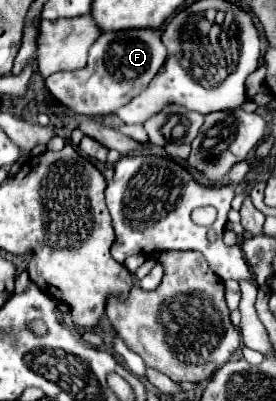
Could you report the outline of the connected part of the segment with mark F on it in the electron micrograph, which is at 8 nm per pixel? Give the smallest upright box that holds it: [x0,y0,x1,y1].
[46,28,166,118]

